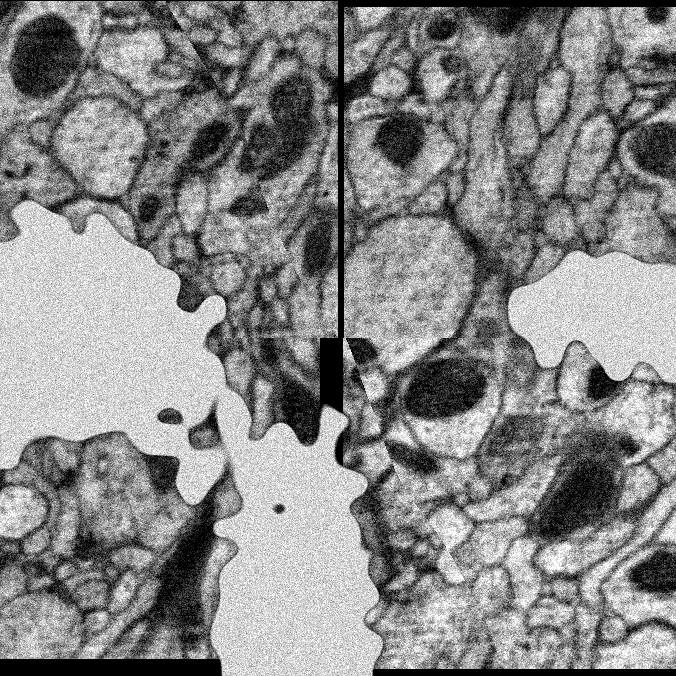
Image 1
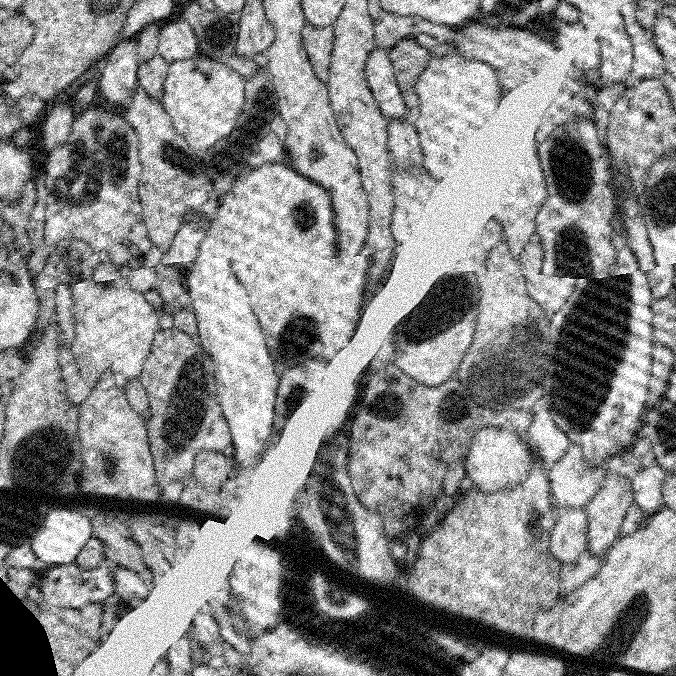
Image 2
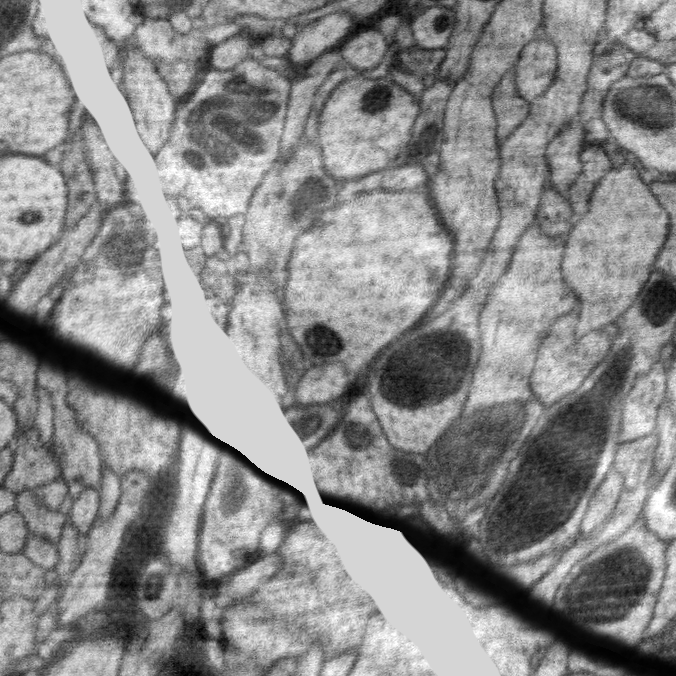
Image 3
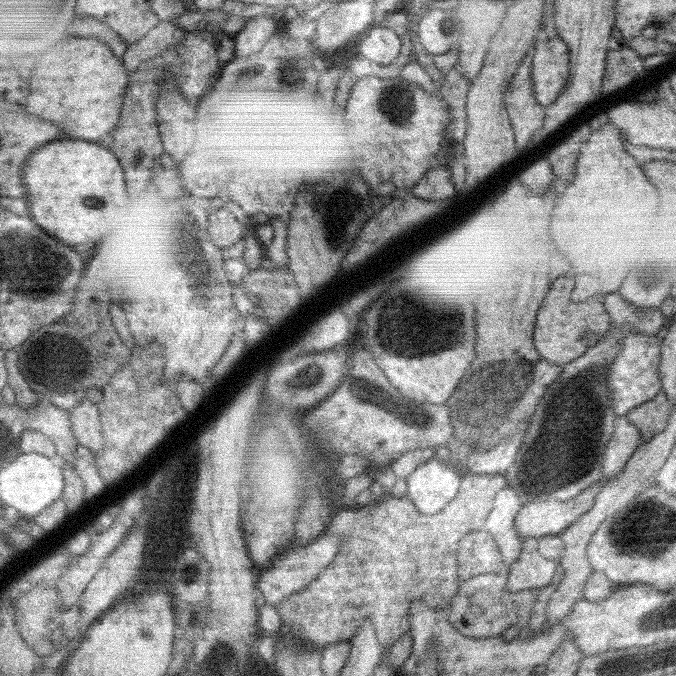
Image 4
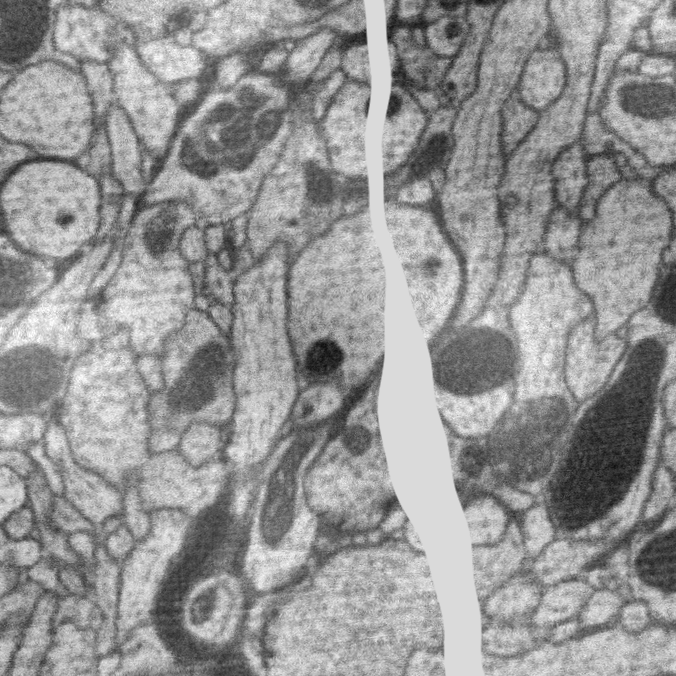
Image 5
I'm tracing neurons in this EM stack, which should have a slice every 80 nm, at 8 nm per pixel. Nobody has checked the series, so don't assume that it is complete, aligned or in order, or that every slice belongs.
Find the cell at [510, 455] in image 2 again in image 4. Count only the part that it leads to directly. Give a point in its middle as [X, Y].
[430, 489]

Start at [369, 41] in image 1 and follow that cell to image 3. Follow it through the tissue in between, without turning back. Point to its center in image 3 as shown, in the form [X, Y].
[311, 41]

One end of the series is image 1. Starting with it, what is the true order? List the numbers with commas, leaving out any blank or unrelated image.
1, 4, 3, 5, 2

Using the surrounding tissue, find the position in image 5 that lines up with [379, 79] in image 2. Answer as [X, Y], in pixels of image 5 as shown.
[561, 186]

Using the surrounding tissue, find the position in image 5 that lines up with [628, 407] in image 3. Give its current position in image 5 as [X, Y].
[661, 398]

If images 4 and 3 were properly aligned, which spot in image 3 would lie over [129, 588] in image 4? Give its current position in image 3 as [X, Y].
[93, 606]

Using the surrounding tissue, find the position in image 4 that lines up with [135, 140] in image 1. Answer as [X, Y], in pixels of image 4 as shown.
[121, 78]

